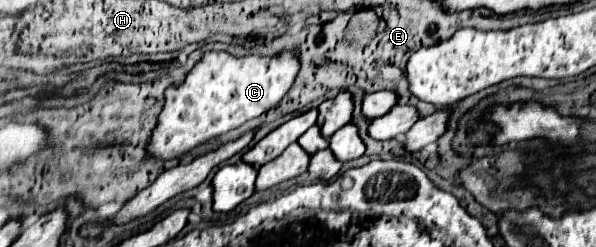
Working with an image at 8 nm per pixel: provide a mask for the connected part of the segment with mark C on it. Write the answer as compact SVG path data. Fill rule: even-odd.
M297 48L283 50L275 56L233 56L223 50L205 52L185 74L181 84L171 84L165 90L165 104L145 144L147 158L161 162L181 158L211 138L239 128L247 120L259 118L281 102L293 86L299 70L301 62Z

